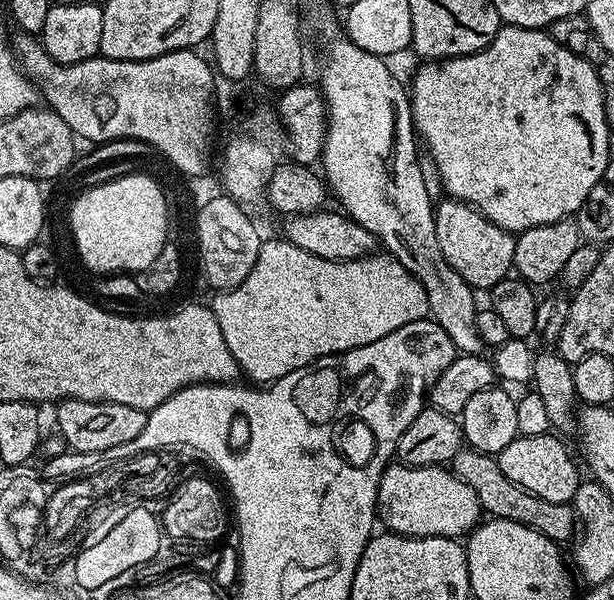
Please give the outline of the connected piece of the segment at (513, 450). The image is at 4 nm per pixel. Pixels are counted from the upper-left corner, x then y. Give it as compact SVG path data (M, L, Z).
M553 432L544 435L518 435L496 454L500 471L512 479L524 491L536 495L540 499L548 499L548 503L570 503L576 495L576 487L580 480L578 469L566 450L566 445Z

